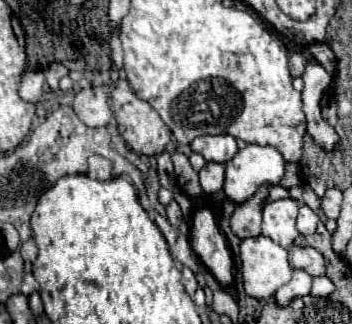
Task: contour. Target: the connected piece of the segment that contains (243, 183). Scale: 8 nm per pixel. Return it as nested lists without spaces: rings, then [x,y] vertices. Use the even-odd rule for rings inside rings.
[[[246,145],[226,163],[226,179],[224,179],[224,195],[242,203],[256,193],[256,189],[264,183],[278,185],[284,175],[286,163],[276,149]]]

